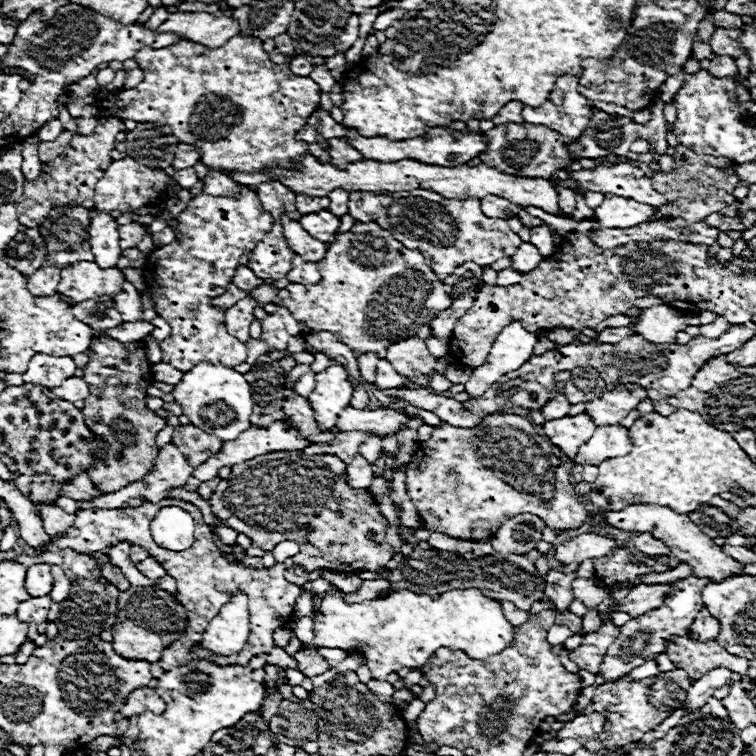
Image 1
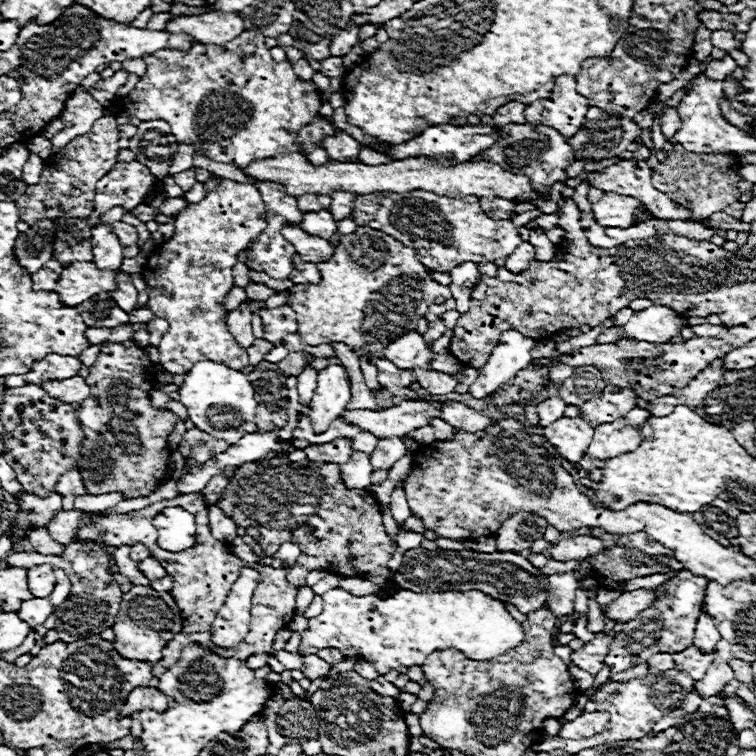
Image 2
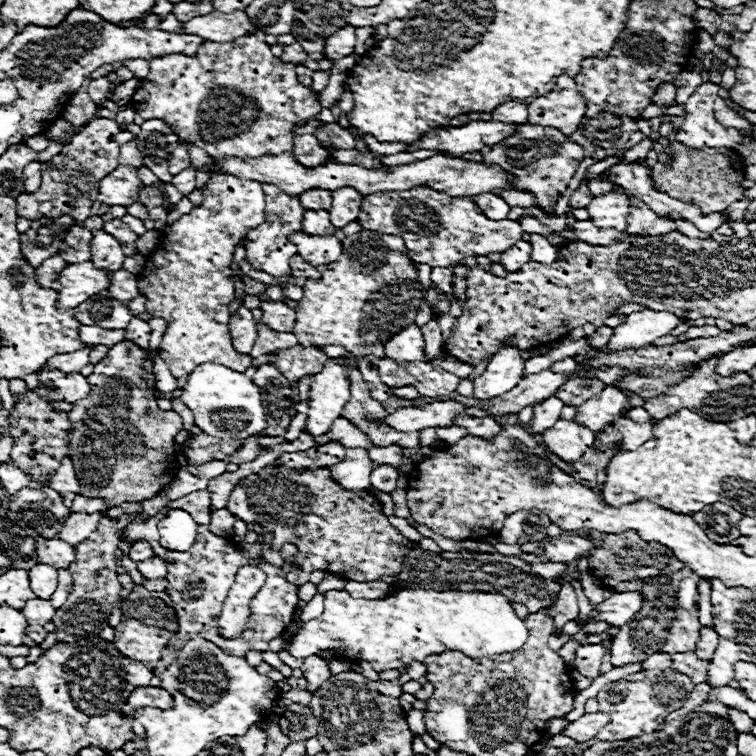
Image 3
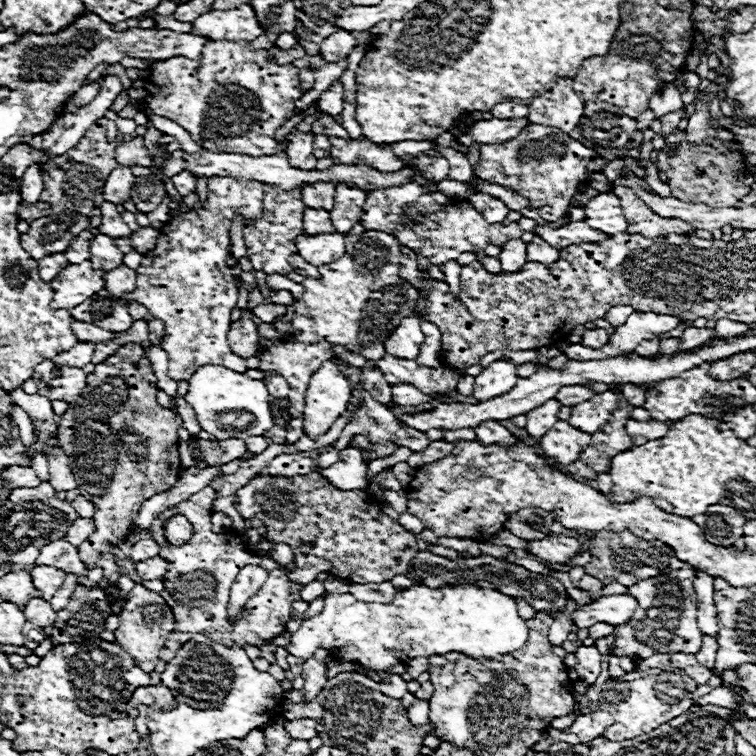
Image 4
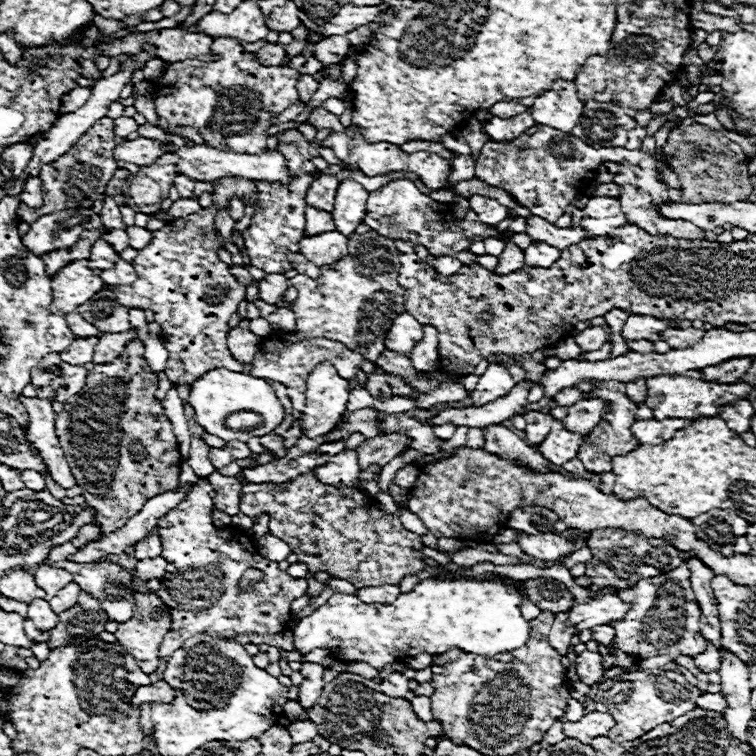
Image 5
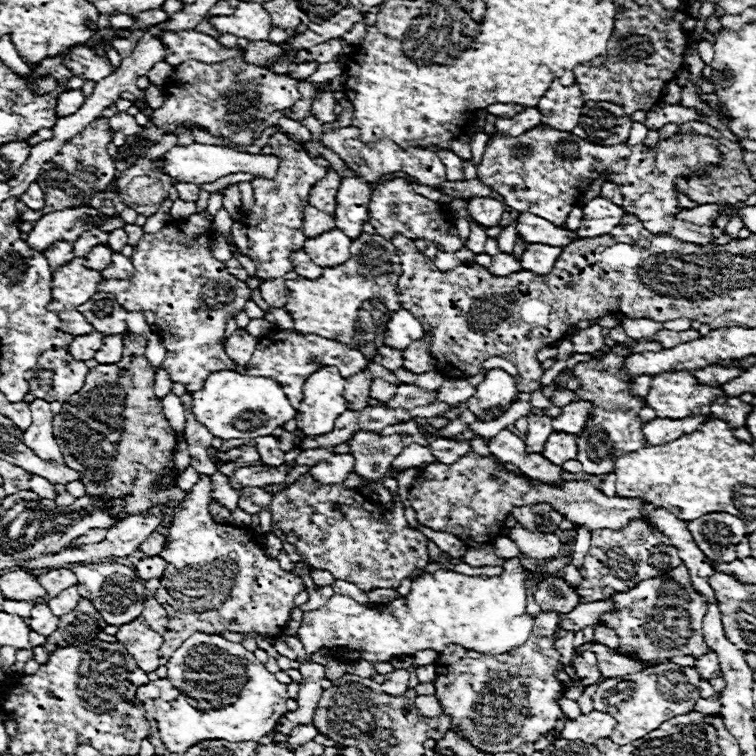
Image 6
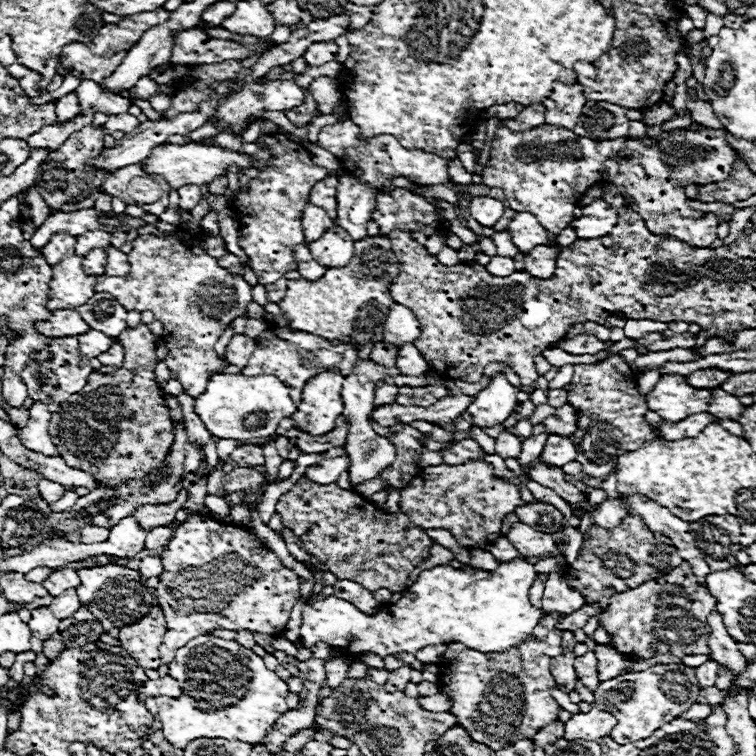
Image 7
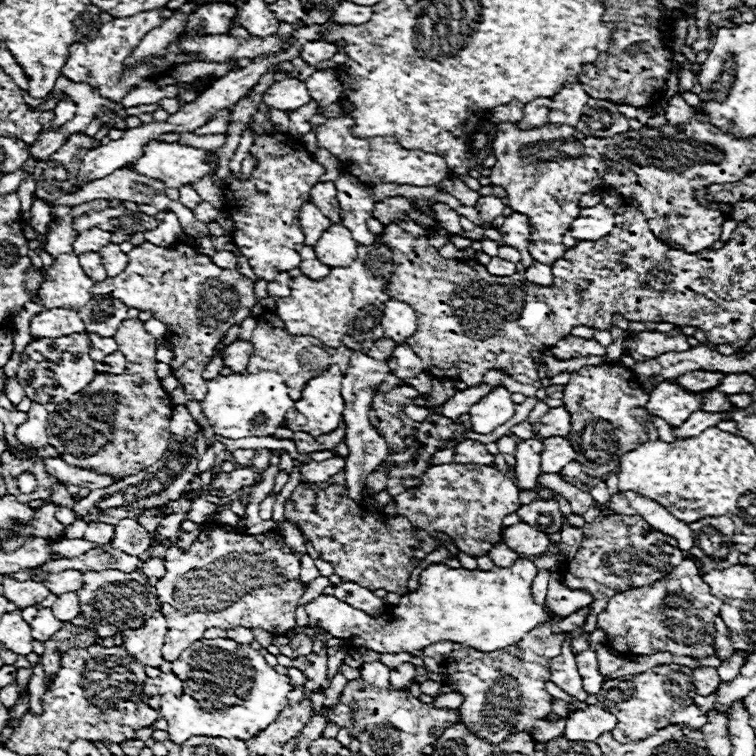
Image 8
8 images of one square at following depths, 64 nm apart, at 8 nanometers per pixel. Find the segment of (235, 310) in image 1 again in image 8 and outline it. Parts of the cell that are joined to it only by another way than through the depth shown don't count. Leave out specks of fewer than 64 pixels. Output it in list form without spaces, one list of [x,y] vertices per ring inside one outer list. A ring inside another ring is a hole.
[[[236,338],[232,344],[224,348],[224,366],[230,366],[234,372],[246,372],[248,358],[252,354],[252,344],[248,340]]]

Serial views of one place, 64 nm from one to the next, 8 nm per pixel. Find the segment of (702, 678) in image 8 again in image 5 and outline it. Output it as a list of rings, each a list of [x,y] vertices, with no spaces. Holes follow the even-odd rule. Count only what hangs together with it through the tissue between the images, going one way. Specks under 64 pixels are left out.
[[[706,642],[706,650],[702,654],[698,654],[694,660],[696,660],[696,666],[700,670],[706,670],[706,674],[718,672],[718,668],[720,668],[720,652],[710,642]]]

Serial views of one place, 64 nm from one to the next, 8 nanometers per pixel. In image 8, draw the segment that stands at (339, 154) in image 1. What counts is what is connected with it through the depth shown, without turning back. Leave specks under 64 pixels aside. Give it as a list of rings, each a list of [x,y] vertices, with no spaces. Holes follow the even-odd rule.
[[[314,72],[308,82],[308,94],[312,96],[312,100],[318,102],[320,108],[326,108],[330,104],[334,104],[336,100],[340,100],[340,92],[342,92],[342,84],[338,82],[336,74],[330,72]]]

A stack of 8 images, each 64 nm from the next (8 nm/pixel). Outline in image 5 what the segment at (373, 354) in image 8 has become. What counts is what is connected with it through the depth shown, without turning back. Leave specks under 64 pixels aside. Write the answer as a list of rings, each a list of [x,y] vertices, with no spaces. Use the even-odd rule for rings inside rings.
[[[384,350],[380,354],[380,358],[376,360],[376,366],[380,366],[386,374],[392,374],[392,376],[400,376],[400,378],[410,378],[410,376],[424,376],[424,372],[418,372],[410,358],[402,356],[402,354],[394,354],[390,350]]]

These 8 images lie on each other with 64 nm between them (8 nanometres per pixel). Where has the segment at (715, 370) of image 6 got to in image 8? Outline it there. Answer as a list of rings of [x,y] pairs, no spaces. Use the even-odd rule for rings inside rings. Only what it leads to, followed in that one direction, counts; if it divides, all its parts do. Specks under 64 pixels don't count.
[[[696,370],[694,374],[684,374],[682,378],[676,378],[676,382],[690,390],[690,392],[704,392],[716,388],[726,374],[710,374],[708,370]]]

